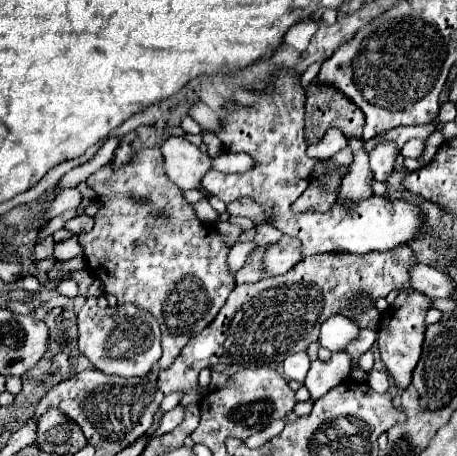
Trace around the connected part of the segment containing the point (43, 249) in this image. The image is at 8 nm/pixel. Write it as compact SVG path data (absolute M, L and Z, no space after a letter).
M51 236L37 240L37 246L35 246L35 256L37 256L39 260L49 258L49 256L53 254L53 246L55 246L55 240L53 240Z

